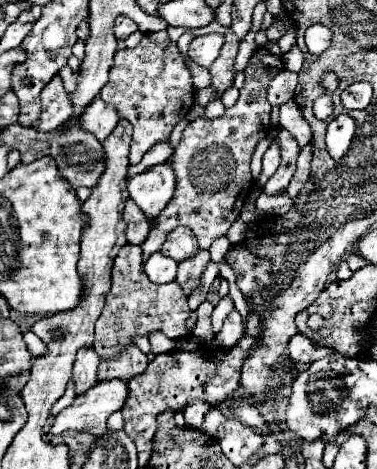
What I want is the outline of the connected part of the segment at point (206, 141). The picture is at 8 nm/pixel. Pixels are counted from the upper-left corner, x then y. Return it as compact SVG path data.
M259 47L245 67L247 79L241 87L239 101L217 119L197 117L185 127L181 141L171 157L171 167L177 181L175 195L169 201L169 205L161 211L161 215L155 219L157 227L141 245L143 259L159 251L167 233L179 225L191 227L195 231L201 249L209 249L217 237L223 237L229 231L233 221L239 217L241 207L253 187L253 177L249 169L251 155L259 139L263 139L269 133L271 105L267 101L265 91L269 81L277 73L281 73L281 69L283 61L271 55L265 47Z

